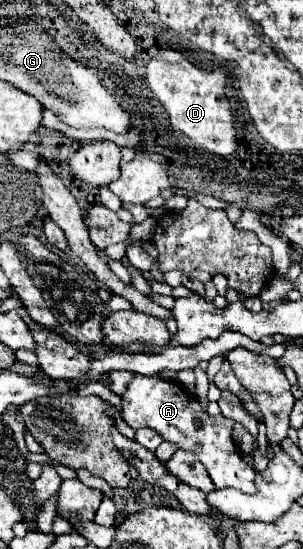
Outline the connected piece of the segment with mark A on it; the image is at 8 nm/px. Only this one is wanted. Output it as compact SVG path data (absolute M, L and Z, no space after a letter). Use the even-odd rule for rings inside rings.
M135 376L127 390L121 396L123 406L123 420L131 428L153 428L171 444L177 444L181 450L193 452L201 464L207 468L213 484L217 488L237 488L245 494L255 494L255 472L251 472L249 464L245 462L239 448L233 444L231 432L223 432L217 428L217 416L205 414L197 400L189 396L189 392L177 384L163 380L161 376Z

